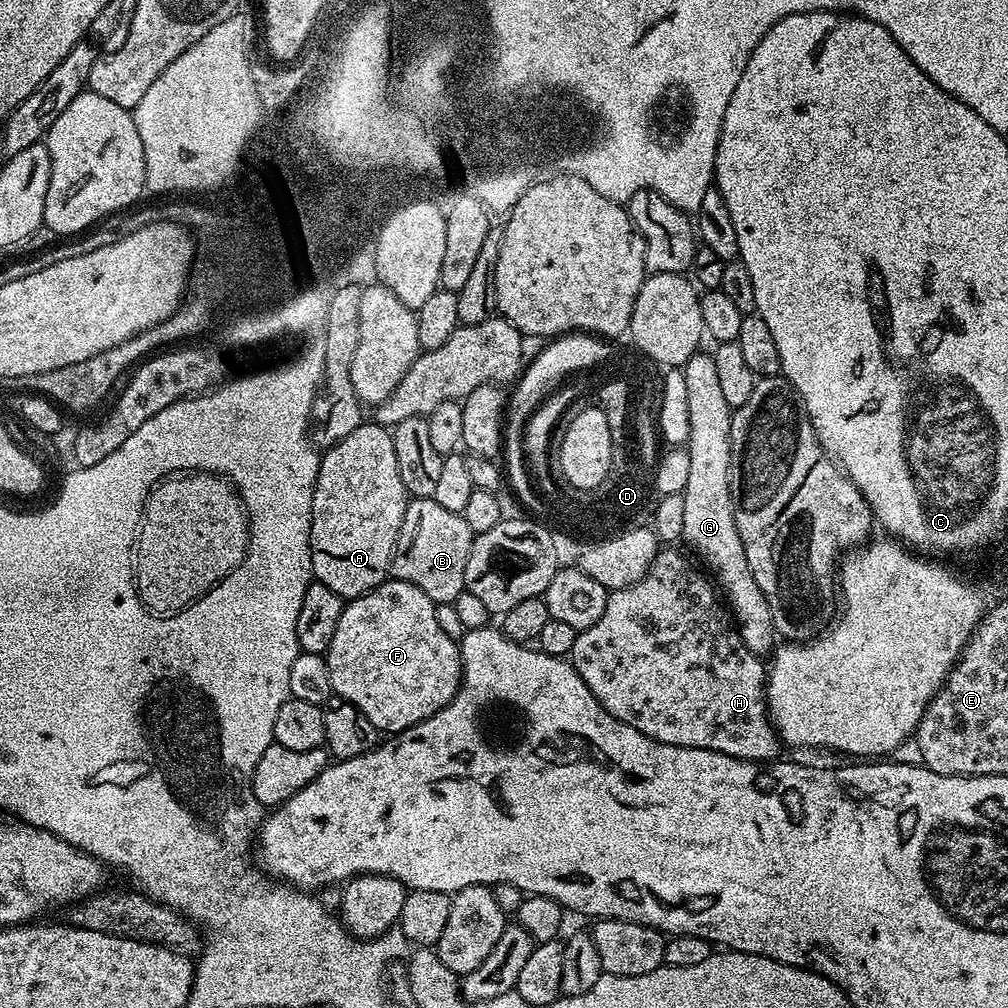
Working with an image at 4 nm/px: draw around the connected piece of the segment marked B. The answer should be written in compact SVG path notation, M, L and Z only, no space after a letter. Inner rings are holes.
M431 498L409 499L394 546L391 579L418 586L435 605L455 604L458 594L466 591L466 558L470 558L473 539L474 533L461 513L446 510Z

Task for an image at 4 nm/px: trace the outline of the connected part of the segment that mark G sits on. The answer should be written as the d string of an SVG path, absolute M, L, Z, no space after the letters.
M697 350L684 363L682 371L686 378L687 409L690 410L690 434L686 445L690 454L690 478L686 478L682 493L686 506L682 540L700 555L699 563L707 569L715 587L722 593L742 642L746 642L755 656L764 658L777 647L778 633L766 594L762 594L758 582L754 582L754 574L750 574L750 562L746 562L746 550L736 525L730 494L730 442L734 410L722 395L718 370L711 354Z

